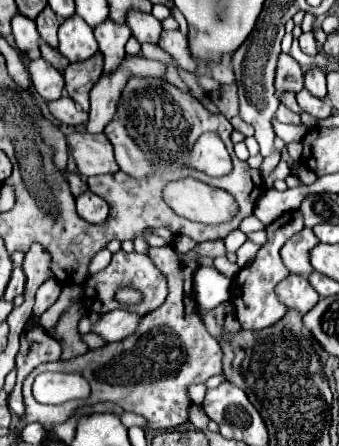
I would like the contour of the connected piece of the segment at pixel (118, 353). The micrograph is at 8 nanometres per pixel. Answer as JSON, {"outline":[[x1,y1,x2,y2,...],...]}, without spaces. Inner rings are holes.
{"outline":[[174,246,164,248,148,248,146,252,154,266,168,280,168,298,154,312,146,314,136,332,120,342,106,344,104,348,88,350,86,354,60,360,50,364,40,364,34,372,24,380,24,404,26,416,20,422,20,430,28,422,40,422,46,430,52,430,52,424,64,422,64,406,44,406,38,404,32,396,32,382,40,372,80,372,92,386,92,394,84,404,112,402,128,412,144,416,148,422,148,430,168,430,188,422,190,412,190,396,188,386,206,382,214,374,222,374,222,348,216,338,208,334,202,320,196,316,196,302,192,288,194,270,200,264,212,264,210,258,198,258,194,252,178,254]]}

